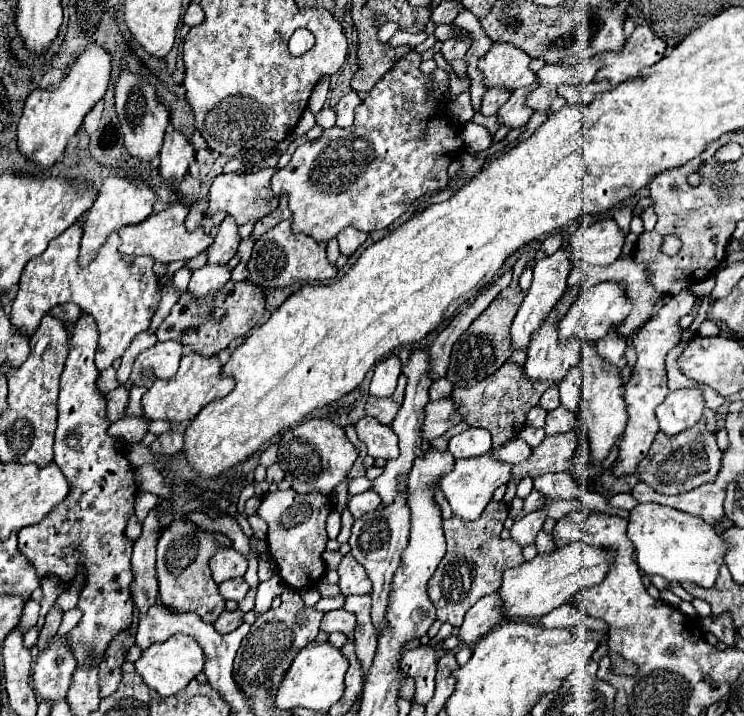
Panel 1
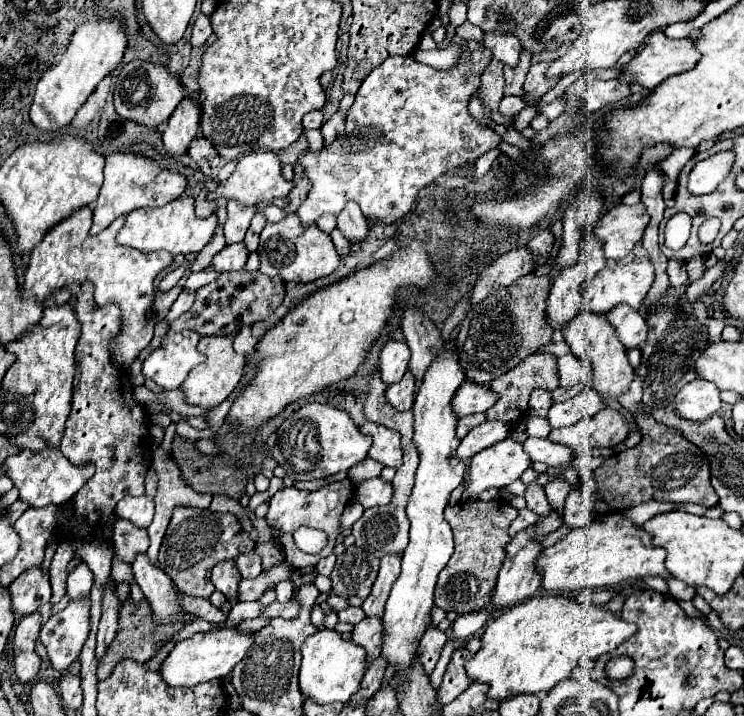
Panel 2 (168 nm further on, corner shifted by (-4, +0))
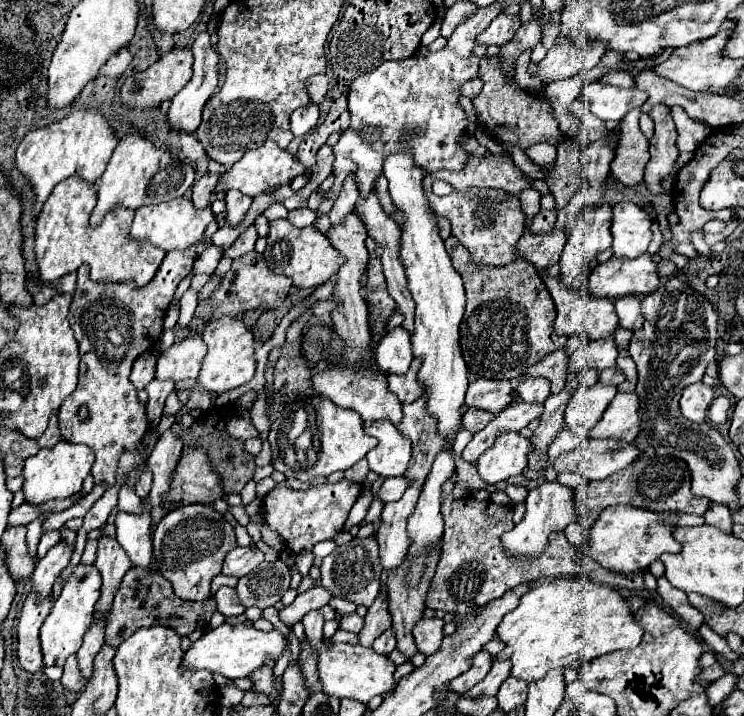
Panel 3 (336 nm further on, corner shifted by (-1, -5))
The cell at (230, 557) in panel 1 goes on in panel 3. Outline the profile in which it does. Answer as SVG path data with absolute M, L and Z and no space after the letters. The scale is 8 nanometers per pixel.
M220 587L214 595L216 607L224 617L238 617L246 611L246 607L240 603L236 591L232 587Z

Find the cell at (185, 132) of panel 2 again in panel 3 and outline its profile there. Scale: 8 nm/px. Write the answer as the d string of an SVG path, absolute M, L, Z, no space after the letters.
M200 33L194 43L192 43L192 51L194 51L194 65L192 65L192 79L184 85L182 91L178 91L172 99L170 111L168 111L168 121L170 121L170 129L174 131L196 131L200 125L200 115L202 115L202 107L206 105L206 101L214 95L216 85L218 85L218 53L214 51L214 47L210 45L210 35L208 33Z

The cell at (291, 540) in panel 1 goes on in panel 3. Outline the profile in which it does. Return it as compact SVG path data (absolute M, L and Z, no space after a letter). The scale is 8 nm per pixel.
M342 479L338 483L306 487L300 491L278 485L264 497L264 519L268 527L276 531L296 555L302 555L310 551L318 541L334 539L340 533L360 493L362 493L362 485L348 479Z

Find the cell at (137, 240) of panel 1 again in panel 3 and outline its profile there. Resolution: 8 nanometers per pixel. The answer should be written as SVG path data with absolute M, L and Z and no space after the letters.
M178 197L172 201L160 203L160 205L144 205L144 207L136 209L130 237L132 239L150 239L150 243L154 243L156 247L160 247L164 251L184 249L184 247L200 243L204 229L212 219L214 219L214 213L210 207L196 209L188 197Z

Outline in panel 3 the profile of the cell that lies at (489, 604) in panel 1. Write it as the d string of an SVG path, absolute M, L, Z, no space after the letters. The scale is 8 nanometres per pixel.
M542 481L536 489L532 489L526 497L526 515L524 519L508 533L504 533L502 543L504 549L510 555L522 555L528 559L538 557L546 543L548 543L548 535L556 529L564 529L566 525L576 521L576 511L574 511L574 499L572 499L572 489L558 483L558 481Z

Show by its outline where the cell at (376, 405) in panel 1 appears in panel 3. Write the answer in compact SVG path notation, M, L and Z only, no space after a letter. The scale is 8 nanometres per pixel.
M412 359L410 369L404 375L388 375L388 389L400 399L400 403L412 403L416 401L424 387L418 381L418 371L420 371L420 359Z

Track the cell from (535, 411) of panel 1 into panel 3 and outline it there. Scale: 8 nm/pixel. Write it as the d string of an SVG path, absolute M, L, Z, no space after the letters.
M526 377L516 385L516 391L526 403L544 403L550 395L550 383L544 377Z

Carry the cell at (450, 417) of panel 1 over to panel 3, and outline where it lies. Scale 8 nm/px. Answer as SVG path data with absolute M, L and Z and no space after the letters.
M476 379L474 383L468 385L466 405L472 409L486 409L492 413L500 413L518 399L516 395L518 393L510 381Z

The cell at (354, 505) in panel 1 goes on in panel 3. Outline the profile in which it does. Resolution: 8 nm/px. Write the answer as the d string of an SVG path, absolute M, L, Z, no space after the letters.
M388 477L388 479L384 479L384 483L382 483L380 491L378 491L378 497L382 501L386 501L386 503L396 501L396 499L400 499L404 495L408 485L410 483L408 483L406 477Z

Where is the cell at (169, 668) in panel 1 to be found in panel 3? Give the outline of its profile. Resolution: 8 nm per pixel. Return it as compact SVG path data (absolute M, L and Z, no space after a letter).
M222 623L218 629L208 631L200 639L192 643L192 647L184 655L184 669L208 669L210 673L222 673L226 679L242 679L260 669L266 663L266 657L270 657L274 663L284 655L286 651L286 637L284 633L270 629L260 631L254 625L238 623L228 625Z

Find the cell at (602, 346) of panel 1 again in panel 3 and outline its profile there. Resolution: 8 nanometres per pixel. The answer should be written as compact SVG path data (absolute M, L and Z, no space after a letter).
M628 295L624 299L616 301L616 313L620 317L620 325L626 329L640 329L644 323L644 315L640 311L640 297Z

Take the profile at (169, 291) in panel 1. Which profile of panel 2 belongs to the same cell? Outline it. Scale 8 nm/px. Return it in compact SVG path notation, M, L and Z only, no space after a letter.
M213 271L191 272L191 274L187 276L185 290L191 290L191 292L195 292L195 290L199 290L201 286L205 286L205 284L213 282L215 278L217 278L217 274L213 274Z

